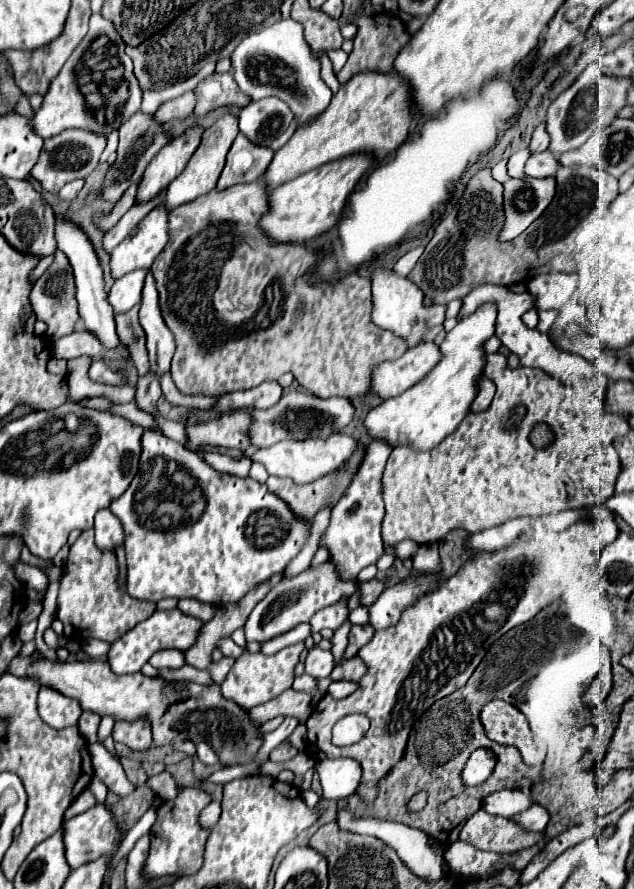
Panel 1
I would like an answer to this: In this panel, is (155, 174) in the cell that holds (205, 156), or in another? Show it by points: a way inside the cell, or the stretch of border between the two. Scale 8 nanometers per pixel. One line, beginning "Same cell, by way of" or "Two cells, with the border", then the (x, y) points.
Two cells, with the border (166, 189), (185, 169), (189, 160), (197, 151), (205, 129)

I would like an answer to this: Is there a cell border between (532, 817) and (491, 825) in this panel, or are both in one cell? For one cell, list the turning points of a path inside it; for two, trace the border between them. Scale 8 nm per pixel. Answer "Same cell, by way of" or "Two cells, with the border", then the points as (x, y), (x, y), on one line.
Two cells, with the border (509, 819), (513, 822), (516, 822), (518, 824), (518, 827), (523, 828), (523, 830), (526, 830), (527, 832), (542, 833)

